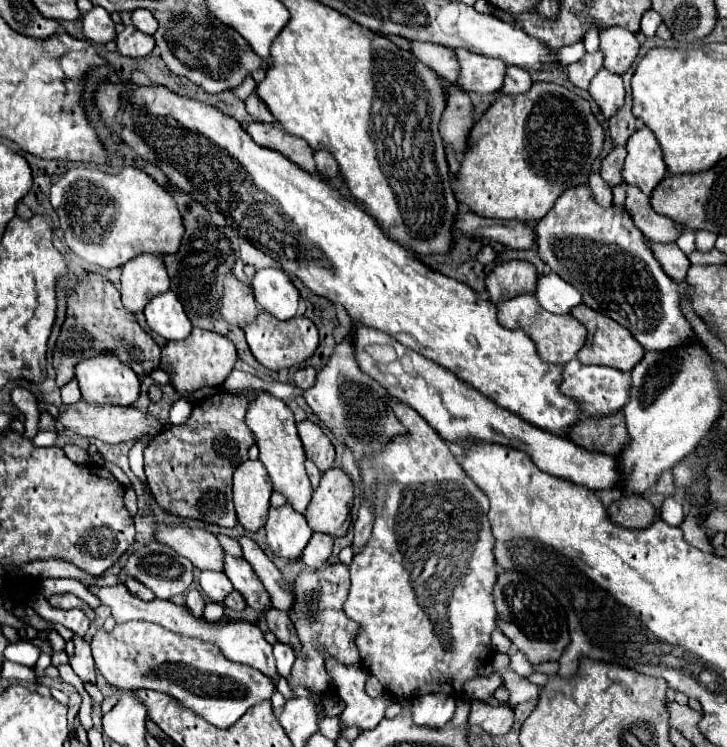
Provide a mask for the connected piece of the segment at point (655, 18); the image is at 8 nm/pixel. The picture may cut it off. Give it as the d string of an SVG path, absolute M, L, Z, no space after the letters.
M646 11L644 13L644 17L642 17L642 33L646 35L646 37L654 37L654 33L656 33L656 29L658 29L658 25L662 23L662 17L656 13L656 11Z

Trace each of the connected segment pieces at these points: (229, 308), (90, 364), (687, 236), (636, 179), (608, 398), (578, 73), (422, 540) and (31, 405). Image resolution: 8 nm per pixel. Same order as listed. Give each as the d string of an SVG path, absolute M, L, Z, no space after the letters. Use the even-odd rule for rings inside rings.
M228 273L224 281L224 297L222 297L224 321L244 329L256 321L256 315L258 315L258 305L252 295L252 289L240 283L232 273Z
M98 355L76 365L82 399L96 405L132 405L140 395L138 375L112 355Z
M686 229L680 237L678 237L678 241L676 241L676 245L688 255L688 253L692 253L694 251L694 231L692 229Z
M648 127L638 129L626 143L628 157L622 169L622 177L628 185L638 187L642 193L650 195L652 189L666 175L666 163L662 159L662 149Z
M572 359L562 367L560 393L572 397L572 401L578 403L578 409L580 409L582 415L586 415L586 413L588 413L588 417L612 415L628 403L630 383L632 383L630 372L623 372L605 366L580 365L578 359Z
M592 53L592 55L584 55L578 63L572 63L568 69L566 69L566 75L570 79L572 85L588 91L588 85L590 85L590 79L602 69L602 53Z
M394 405L396 417L402 421L402 425L408 429L408 435L398 435L394 437L382 453L376 457L364 459L362 461L362 491L372 499L374 511L376 511L376 521L374 521L374 531L372 531L372 541L370 545L364 545L360 553L354 555L350 563L350 577L352 577L352 587L350 595L344 603L344 611L348 613L350 619L354 619L360 625L360 631L356 635L356 647L362 655L362 665L372 673L384 690L395 697L403 697L412 700L414 695L424 695L424 693L446 693L446 695L464 695L462 685L476 677L476 669L480 665L486 665L492 655L492 645L490 645L490 633L496 629L496 609L492 601L492 587L496 583L496 559L494 559L494 535L490 531L488 523L488 497L468 479L466 471L462 471L460 463L454 459L450 453L448 445L440 439L440 435L408 405Z
M18 387L12 391L12 401L20 409L20 413L24 413L24 417L26 417L24 437L28 437L28 439L36 437L38 435L38 421L40 421L40 409L38 409L36 397L30 391Z

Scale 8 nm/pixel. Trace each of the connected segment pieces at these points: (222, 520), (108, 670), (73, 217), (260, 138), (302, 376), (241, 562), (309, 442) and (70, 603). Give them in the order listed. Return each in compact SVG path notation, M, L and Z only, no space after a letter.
M220 391L194 405L192 415L182 425L168 427L144 449L146 483L160 505L170 515L236 527L238 517L232 503L232 473L248 459L248 447L254 445L252 431L244 423L248 399Z
M126 621L116 625L112 633L100 629L90 645L98 671L112 687L120 691L154 689L170 693L184 707L220 729L234 725L250 707L270 699L274 693L272 681L258 669L228 661L216 645L176 635L156 623Z
M124 167L118 175L100 169L70 169L50 191L66 245L84 261L104 269L122 267L140 253L174 255L184 237L182 215L172 195L150 175Z
M258 121L246 125L244 129L260 147L270 147L272 151L278 151L286 159L296 163L300 169L304 169L312 175L318 175L316 163L312 159L314 151L308 147L308 143L304 139L290 135L290 133L282 131L280 127L272 127L272 125L258 123Z
M302 367L302 369L298 369L298 371L294 373L294 383L296 383L296 387L300 387L300 389L312 387L314 381L316 381L316 369L314 369L314 367Z
M226 555L226 571L224 573L232 581L234 589L238 593L242 593L242 597L254 611L264 615L264 611L268 611L268 607L272 607L272 603L268 599L268 591L264 591L264 585L254 575L254 571L246 559L236 559L232 555Z
M300 421L298 423L298 433L304 443L306 457L324 473L332 469L334 465L334 445L332 441L324 435L324 431L312 423L312 421Z
M64 593L64 595L52 595L52 597L46 597L48 601L50 601L50 605L52 607L58 607L58 609L74 609L74 607L80 607L86 615L88 615L88 619L90 621L94 621L94 617L96 617L96 613L82 601L82 599L78 599L76 595L72 595L72 593Z

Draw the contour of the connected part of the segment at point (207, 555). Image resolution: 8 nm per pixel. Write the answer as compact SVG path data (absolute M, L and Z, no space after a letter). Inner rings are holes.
M154 523L154 531L160 543L166 543L178 555L190 559L196 569L224 571L226 553L212 533L190 527L166 527L162 523Z

